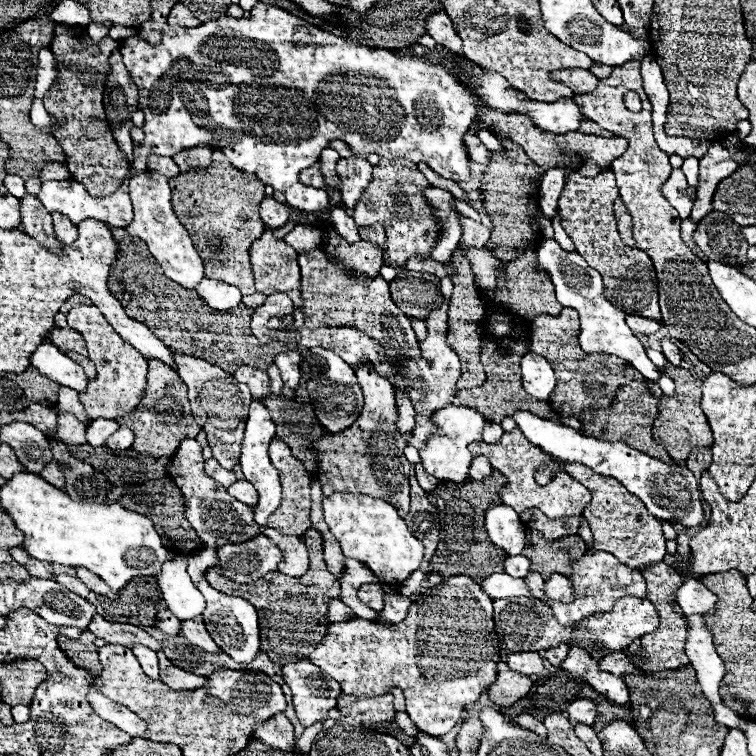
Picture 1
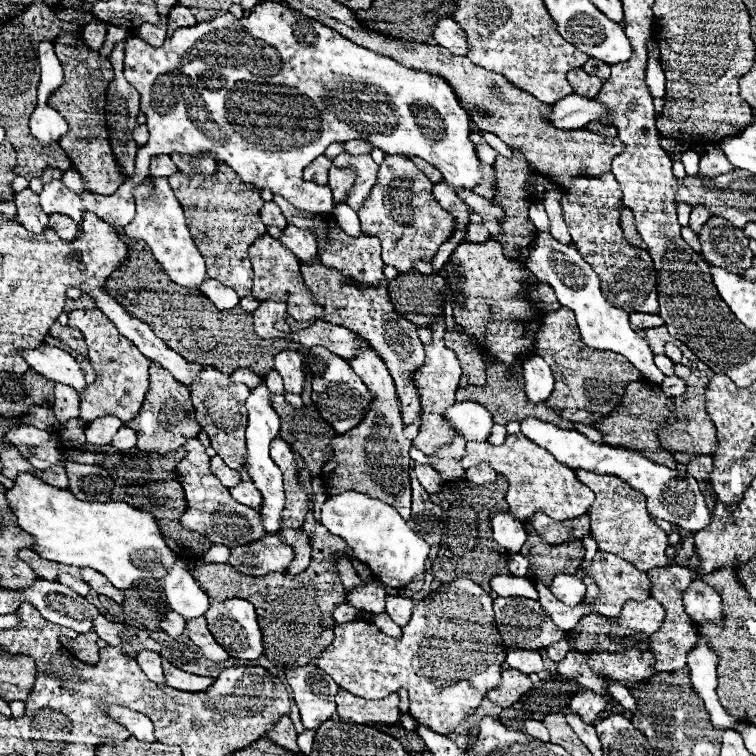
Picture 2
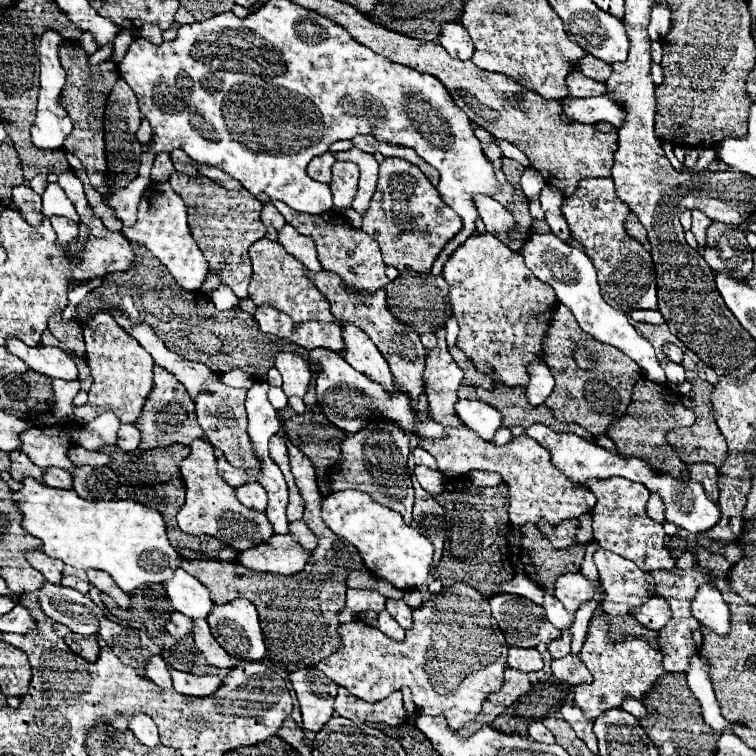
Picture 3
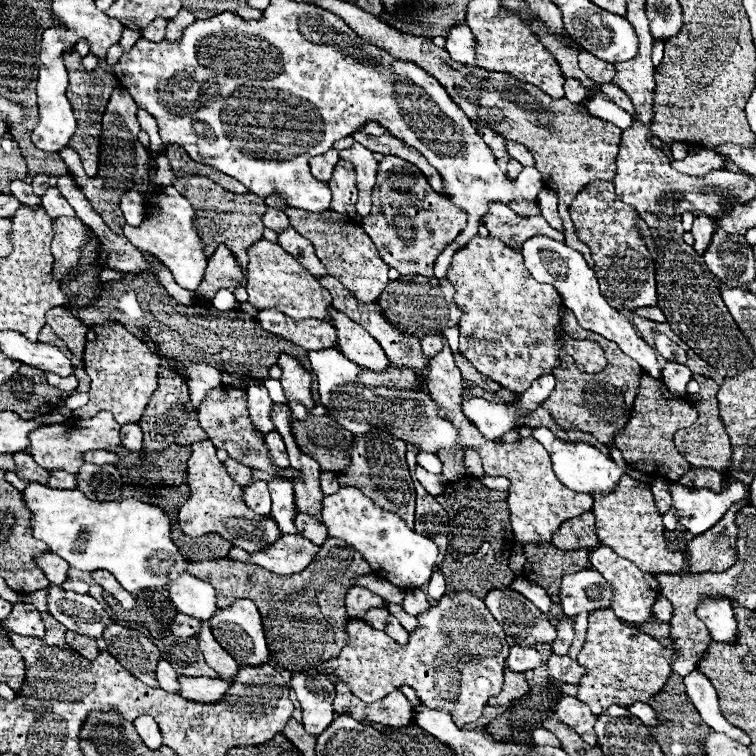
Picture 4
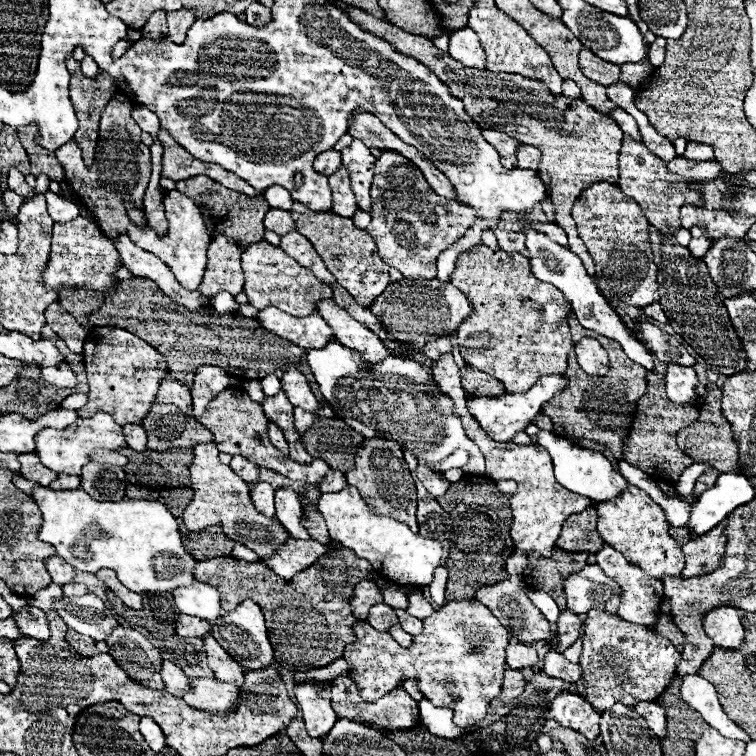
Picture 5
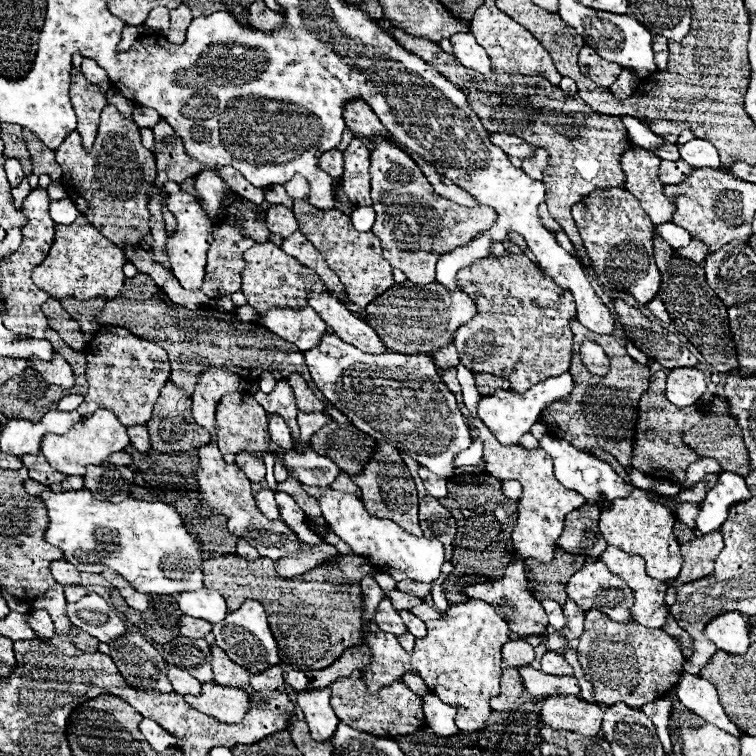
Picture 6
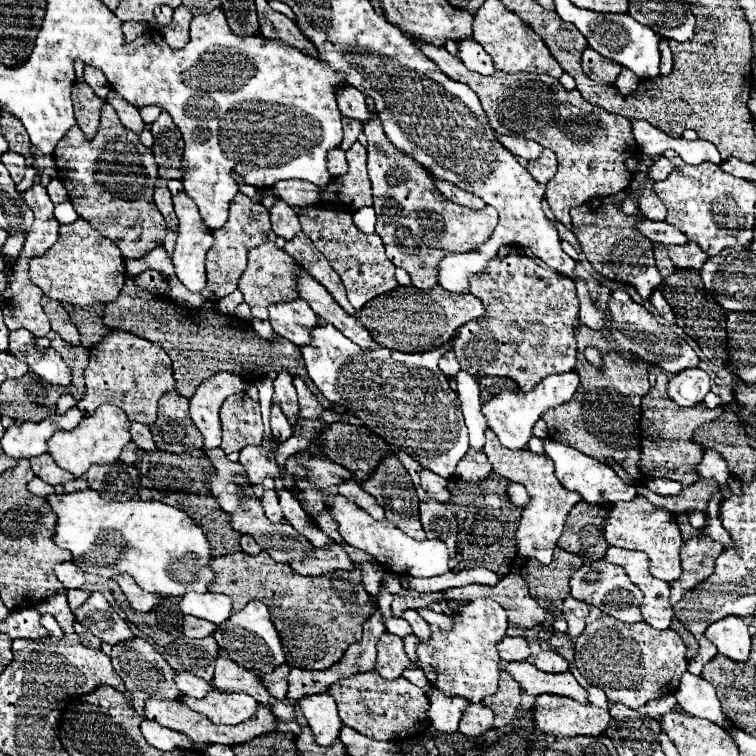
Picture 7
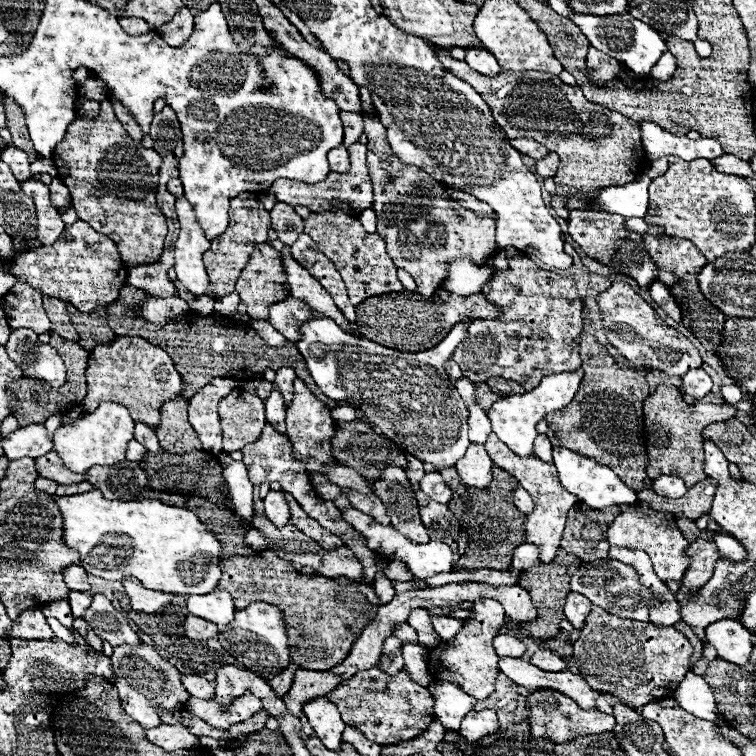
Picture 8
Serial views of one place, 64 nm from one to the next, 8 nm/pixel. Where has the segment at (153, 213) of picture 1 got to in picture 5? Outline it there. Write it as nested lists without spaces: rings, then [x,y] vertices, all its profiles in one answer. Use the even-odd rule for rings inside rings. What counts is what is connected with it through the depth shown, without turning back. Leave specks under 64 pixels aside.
[[[178,190],[166,192],[164,194],[164,210],[166,210],[166,218],[168,218],[168,230],[166,236],[158,238],[156,232],[152,228],[138,228],[132,226],[128,228],[128,236],[132,238],[132,242],[152,254],[156,254],[158,258],[162,258],[170,270],[174,272],[176,280],[186,288],[186,290],[198,290],[204,270],[206,270],[206,248],[210,244],[210,236],[208,236],[208,228],[206,222],[200,214],[200,208],[184,194],[180,194]]]

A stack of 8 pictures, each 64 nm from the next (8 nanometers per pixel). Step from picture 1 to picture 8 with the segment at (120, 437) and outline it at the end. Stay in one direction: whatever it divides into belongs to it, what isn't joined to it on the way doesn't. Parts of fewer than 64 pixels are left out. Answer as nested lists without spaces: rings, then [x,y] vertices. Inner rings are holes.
[[[136,422],[136,426],[134,426],[134,438],[140,444],[144,444],[148,452],[162,452],[162,446],[160,446],[160,442],[156,438],[156,432],[150,426],[146,426],[142,422]]]

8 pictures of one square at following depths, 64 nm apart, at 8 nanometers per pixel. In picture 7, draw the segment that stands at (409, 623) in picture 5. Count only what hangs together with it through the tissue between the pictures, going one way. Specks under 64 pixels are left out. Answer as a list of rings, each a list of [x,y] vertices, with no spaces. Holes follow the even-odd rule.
[[[416,610],[404,612],[402,618],[410,622],[410,626],[412,626],[414,634],[418,636],[418,640],[422,640],[422,642],[428,642],[428,640],[430,640],[430,626],[428,626],[428,622],[426,622]]]

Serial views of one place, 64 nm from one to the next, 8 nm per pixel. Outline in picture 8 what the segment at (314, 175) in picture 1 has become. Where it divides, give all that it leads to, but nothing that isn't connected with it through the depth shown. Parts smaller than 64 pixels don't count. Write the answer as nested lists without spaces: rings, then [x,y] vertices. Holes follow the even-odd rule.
[[[344,146],[332,148],[328,152],[328,162],[330,162],[330,170],[334,170],[334,172],[348,172],[348,168],[350,168],[348,150]]]

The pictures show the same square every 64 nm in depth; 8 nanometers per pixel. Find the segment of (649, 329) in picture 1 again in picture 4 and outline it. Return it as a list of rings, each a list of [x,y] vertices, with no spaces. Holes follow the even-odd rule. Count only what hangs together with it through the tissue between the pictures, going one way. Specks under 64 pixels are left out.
[[[652,306],[652,308],[638,308],[636,314],[642,316],[642,318],[648,318],[648,320],[654,320],[654,322],[666,322],[666,318],[664,318],[664,314],[662,314],[662,310],[660,310],[658,306]]]

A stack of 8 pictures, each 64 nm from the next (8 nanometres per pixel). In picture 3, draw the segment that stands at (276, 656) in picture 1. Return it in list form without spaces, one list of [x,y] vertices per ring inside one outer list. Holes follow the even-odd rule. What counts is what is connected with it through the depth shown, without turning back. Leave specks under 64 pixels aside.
[[[284,424],[280,426],[280,436],[288,446],[292,474],[304,498],[304,520],[308,520],[308,528],[312,528],[318,534],[318,546],[312,552],[304,572],[292,576],[276,576],[270,572],[254,572],[236,562],[220,560],[186,560],[182,568],[210,588],[214,604],[226,604],[234,598],[246,598],[252,604],[256,604],[266,640],[268,660],[274,666],[284,668],[286,672],[294,672],[312,668],[314,664],[332,656],[332,652],[340,648],[342,642],[338,634],[338,614],[344,608],[346,600],[346,578],[352,570],[366,572],[366,566],[356,548],[352,548],[352,544],[348,544],[346,540],[334,536],[322,522],[322,494],[316,484],[314,464],[290,442],[290,438],[284,432]]]

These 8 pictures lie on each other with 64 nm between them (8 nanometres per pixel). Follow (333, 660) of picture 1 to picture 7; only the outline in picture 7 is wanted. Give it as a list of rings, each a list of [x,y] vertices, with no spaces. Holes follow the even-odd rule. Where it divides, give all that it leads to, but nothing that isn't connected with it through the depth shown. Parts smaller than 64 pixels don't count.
[[[468,604],[458,610],[454,616],[454,630],[444,632],[444,636],[432,636],[428,642],[418,644],[418,664],[426,672],[426,678],[432,686],[442,692],[460,694],[470,700],[470,706],[464,710],[460,720],[460,732],[464,736],[480,736],[494,726],[494,712],[480,706],[480,702],[496,692],[498,674],[500,674],[500,656],[496,644],[506,636],[508,618],[504,608],[496,604]],[[384,634],[378,642],[378,660],[374,670],[386,678],[386,680],[394,680],[398,678],[406,668],[410,668],[410,662],[404,654],[402,648],[402,638],[398,636],[388,636]]]

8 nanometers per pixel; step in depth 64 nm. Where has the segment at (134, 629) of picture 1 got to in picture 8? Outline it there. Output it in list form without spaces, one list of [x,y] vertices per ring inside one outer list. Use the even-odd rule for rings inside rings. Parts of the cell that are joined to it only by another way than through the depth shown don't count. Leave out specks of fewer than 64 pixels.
[[[116,646],[110,660],[114,668],[112,688],[118,692],[122,708],[140,722],[142,728],[156,728],[162,722],[160,712],[182,710],[186,706],[190,696],[182,686],[182,672],[158,656],[152,646]]]

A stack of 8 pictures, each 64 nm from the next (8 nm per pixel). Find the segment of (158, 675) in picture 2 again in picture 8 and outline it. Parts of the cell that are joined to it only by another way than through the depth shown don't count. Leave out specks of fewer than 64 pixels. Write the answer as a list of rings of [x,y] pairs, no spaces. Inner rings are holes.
[[[184,676],[182,684],[194,698],[200,698],[200,700],[214,698],[214,682],[208,682],[202,676]]]

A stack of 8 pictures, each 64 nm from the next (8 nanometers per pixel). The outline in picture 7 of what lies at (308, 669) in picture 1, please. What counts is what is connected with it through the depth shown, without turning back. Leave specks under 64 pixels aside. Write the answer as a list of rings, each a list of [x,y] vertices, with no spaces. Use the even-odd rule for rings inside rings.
[[[316,694],[316,696],[306,696],[300,700],[300,710],[308,720],[308,726],[320,746],[330,748],[340,734],[340,728],[344,726],[336,702],[332,700],[330,694]]]

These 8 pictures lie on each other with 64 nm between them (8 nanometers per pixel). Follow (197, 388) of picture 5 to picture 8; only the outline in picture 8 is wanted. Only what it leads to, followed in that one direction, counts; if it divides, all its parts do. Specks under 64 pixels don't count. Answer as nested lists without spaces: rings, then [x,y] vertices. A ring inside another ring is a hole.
[[[218,376],[218,378],[212,378],[202,390],[198,390],[188,400],[190,424],[194,426],[206,452],[212,452],[212,454],[222,452],[222,436],[220,436],[220,422],[218,422],[216,404],[220,402],[222,396],[226,396],[228,392],[232,392],[240,386],[242,384],[234,378]]]

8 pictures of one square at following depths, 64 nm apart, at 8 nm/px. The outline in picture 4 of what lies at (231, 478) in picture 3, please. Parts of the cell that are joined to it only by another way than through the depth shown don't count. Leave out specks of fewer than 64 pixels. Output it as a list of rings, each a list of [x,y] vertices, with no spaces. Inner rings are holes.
[[[232,458],[226,460],[224,466],[226,466],[226,470],[230,472],[230,476],[232,476],[240,486],[252,484],[252,468],[250,468],[250,466],[244,466],[244,464],[240,464],[238,460],[232,460]]]

